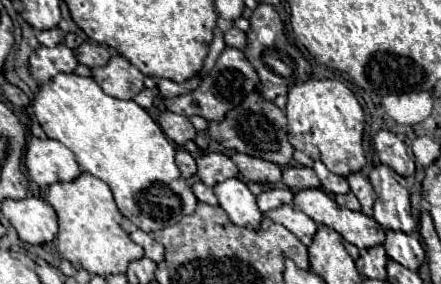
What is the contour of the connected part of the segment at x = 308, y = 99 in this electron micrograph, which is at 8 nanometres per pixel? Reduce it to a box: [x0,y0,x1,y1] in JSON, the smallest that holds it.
[287,80,365,176]

